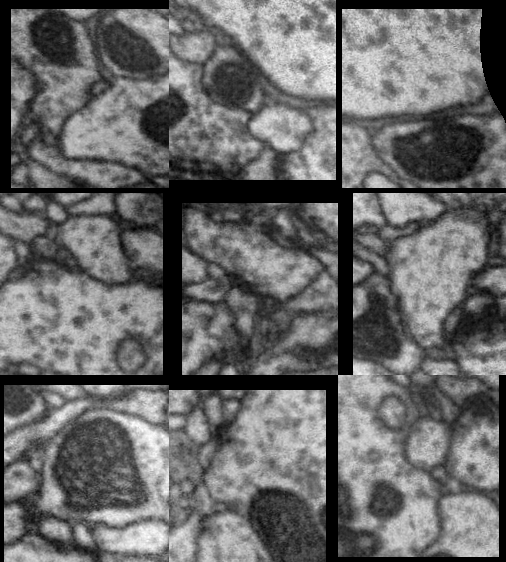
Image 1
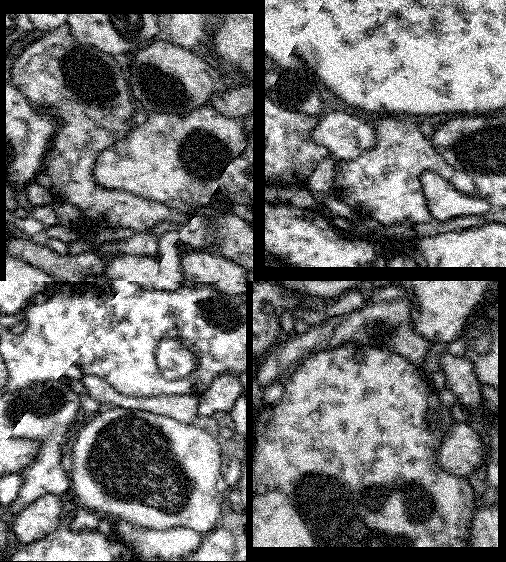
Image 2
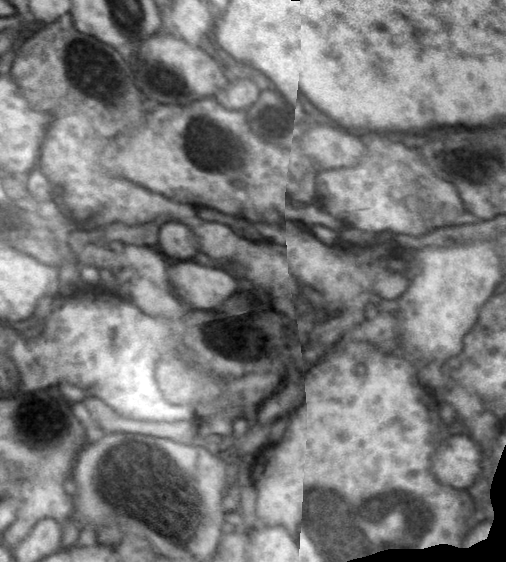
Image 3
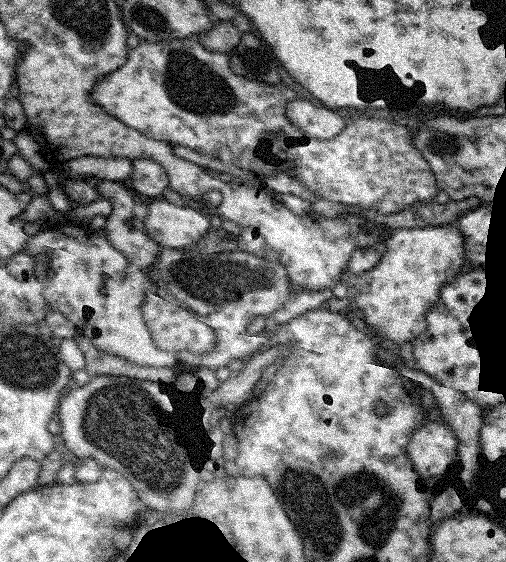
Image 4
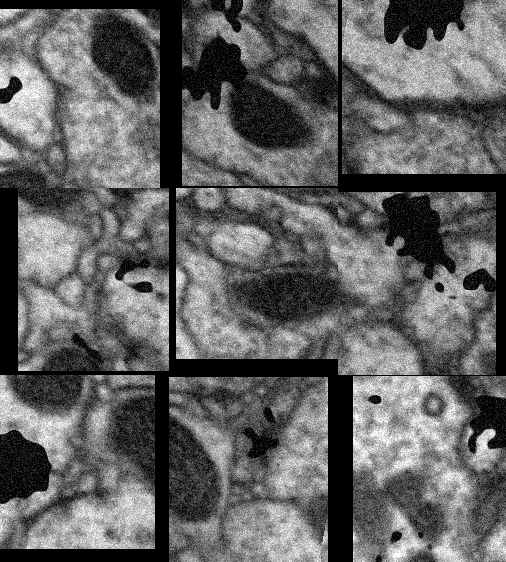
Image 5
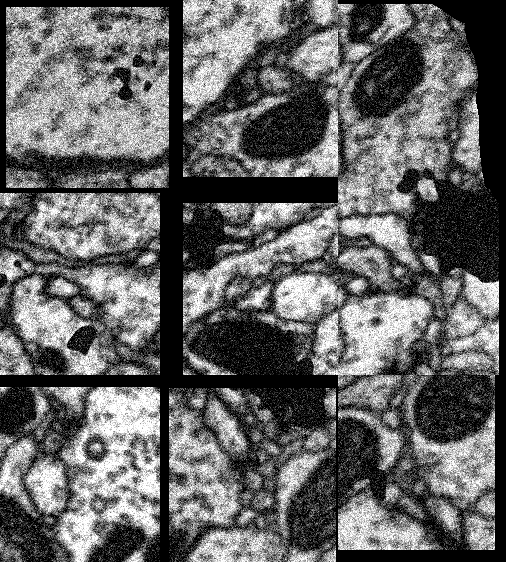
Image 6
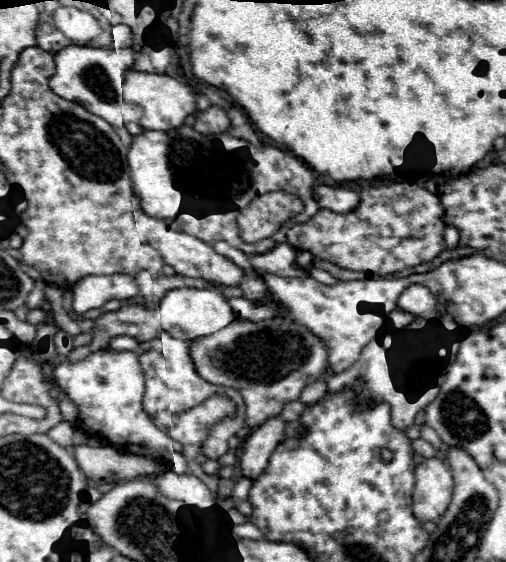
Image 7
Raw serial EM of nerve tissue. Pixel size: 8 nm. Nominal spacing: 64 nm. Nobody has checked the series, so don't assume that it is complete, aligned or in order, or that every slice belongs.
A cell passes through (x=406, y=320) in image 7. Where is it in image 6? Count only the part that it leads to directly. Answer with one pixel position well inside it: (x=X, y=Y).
(x=84, y=308)

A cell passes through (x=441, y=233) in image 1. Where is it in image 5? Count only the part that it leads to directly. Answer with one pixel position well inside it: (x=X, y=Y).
(x=441, y=311)

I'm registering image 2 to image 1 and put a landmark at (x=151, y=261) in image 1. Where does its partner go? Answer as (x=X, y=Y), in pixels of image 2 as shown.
(x=206, y=280)

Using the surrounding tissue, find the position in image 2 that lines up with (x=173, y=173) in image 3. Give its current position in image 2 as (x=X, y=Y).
(x=172, y=183)

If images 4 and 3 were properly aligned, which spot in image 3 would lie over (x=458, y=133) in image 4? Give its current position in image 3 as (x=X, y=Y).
(x=483, y=153)

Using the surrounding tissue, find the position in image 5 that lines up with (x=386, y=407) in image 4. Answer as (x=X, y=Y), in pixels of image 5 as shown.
(x=438, y=404)

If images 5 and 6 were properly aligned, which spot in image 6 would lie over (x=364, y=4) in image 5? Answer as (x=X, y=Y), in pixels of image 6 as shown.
(x=193, y=44)

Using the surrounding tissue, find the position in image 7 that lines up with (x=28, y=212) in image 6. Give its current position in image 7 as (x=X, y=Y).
(x=440, y=223)

